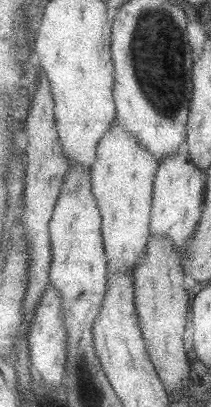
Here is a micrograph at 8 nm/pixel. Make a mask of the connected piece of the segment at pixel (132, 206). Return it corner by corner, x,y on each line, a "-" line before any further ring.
118,121
100,139
97,159
91,167
92,192
102,211
102,234
106,243
111,272
133,270
139,258
146,256
147,242
152,236
151,222
154,202
154,181
158,174
159,159
142,141
127,131

